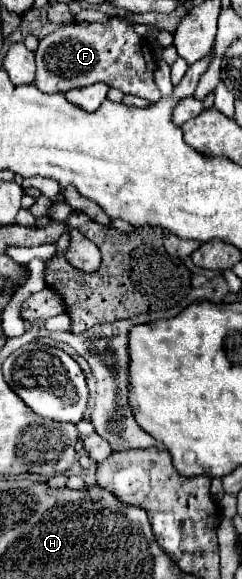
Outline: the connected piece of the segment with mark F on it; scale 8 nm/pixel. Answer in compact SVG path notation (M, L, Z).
M110 18L106 24L66 24L44 36L36 48L36 80L42 92L68 92L96 82L106 82L124 94L134 94L150 102L160 100L154 84L154 54L150 44L140 38L126 22Z

